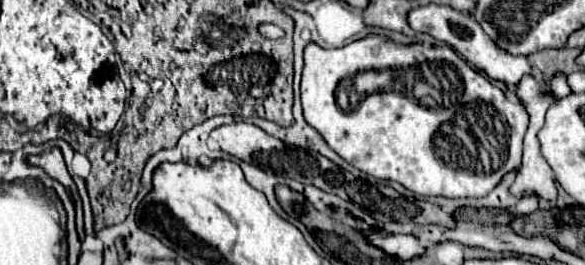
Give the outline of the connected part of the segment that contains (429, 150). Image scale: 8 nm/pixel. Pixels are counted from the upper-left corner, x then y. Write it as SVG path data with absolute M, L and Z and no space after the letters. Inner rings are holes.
M369 35L341 49L323 49L309 43L305 47L305 67L300 86L305 121L323 135L327 145L339 157L377 179L397 181L423 197L485 197L505 173L521 167L523 135L529 125L529 115L523 105L503 95L497 87L489 87L487 95L485 85L483 95L483 83L487 83L487 79L475 71L467 77L457 75L455 79L449 79L443 71L443 67L451 67L447 63L437 65L437 69L433 65L433 71L407 69L427 61L447 61L455 67L467 67L467 63L447 45L397 45L381 35ZM393 67L397 67L397 93L375 91L367 95L355 111L351 111L349 105L335 105L339 81L355 77L357 71L383 71ZM459 83L461 95L453 97L453 89L457 89ZM441 85L443 95L453 97L453 101L419 103L413 97L401 95L413 93L413 89Z

